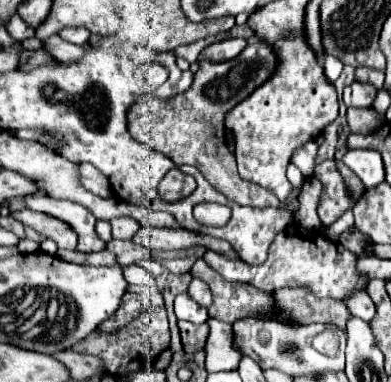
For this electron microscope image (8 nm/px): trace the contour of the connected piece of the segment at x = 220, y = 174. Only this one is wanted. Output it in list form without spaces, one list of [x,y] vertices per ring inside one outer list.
[[[247,45],[247,49],[237,55],[237,59],[225,63],[201,63],[189,91],[173,97],[173,103],[171,99],[161,101],[157,97],[143,97],[137,101],[127,113],[129,133],[133,139],[149,145],[153,151],[173,159],[177,167],[185,163],[197,167],[219,193],[237,205],[279,207],[281,203],[277,197],[273,197],[273,193],[239,177],[235,155],[229,151],[223,133],[225,115],[249,93],[253,93],[253,89],[265,81],[269,73],[273,73],[275,65],[275,53],[267,45]]]

